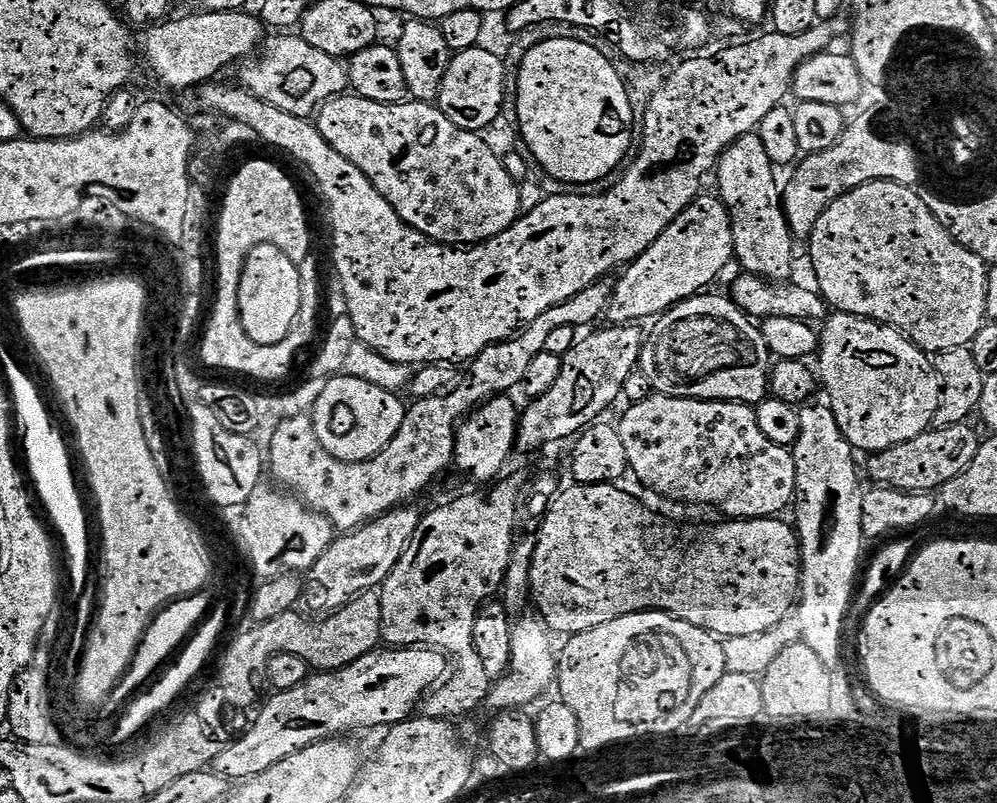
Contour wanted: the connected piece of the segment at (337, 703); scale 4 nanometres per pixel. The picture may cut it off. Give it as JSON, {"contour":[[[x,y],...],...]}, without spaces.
{"contour":[[[425,644],[380,646],[380,649],[378,650],[376,650],[376,648],[370,648],[364,655],[356,659],[356,661],[352,661],[352,663],[347,664],[342,668],[333,671],[321,671],[313,673],[312,675],[309,675],[308,678],[300,685],[286,691],[279,691],[278,693],[272,695],[274,697],[272,697],[271,700],[268,701],[264,706],[262,704],[259,707],[259,710],[261,710],[257,714],[253,724],[250,724],[247,727],[246,732],[248,733],[248,738],[246,738],[246,740],[242,740],[240,744],[236,744],[232,750],[227,751],[224,756],[222,756],[222,758],[219,758],[220,762],[218,762],[218,768],[220,768],[220,770],[224,770],[224,772],[230,772],[230,774],[234,775],[236,780],[245,780],[251,775],[258,775],[258,773],[262,773],[282,759],[288,759],[289,756],[293,755],[293,753],[301,750],[301,748],[305,748],[307,745],[319,743],[323,739],[334,738],[343,735],[344,733],[342,732],[360,730],[362,728],[370,728],[366,730],[376,730],[400,723],[411,715],[412,711],[410,711],[410,708],[412,704],[416,703],[423,692],[443,676],[446,670],[446,662],[448,662],[448,658],[445,653],[441,652],[439,649],[435,649]]]}

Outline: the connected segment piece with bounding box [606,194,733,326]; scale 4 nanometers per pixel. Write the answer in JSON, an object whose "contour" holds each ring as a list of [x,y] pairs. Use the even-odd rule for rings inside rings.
{"contour":[[[701,194],[660,231],[660,236],[638,259],[621,271],[625,272],[621,274],[616,289],[611,289],[606,316],[608,314],[612,319],[609,321],[613,325],[624,326],[643,316],[652,318],[666,312],[672,305],[707,289],[704,287],[719,274],[719,266],[708,264],[707,256],[732,255],[732,222],[728,210],[719,195]],[[684,259],[692,260],[692,264],[676,264]]]}

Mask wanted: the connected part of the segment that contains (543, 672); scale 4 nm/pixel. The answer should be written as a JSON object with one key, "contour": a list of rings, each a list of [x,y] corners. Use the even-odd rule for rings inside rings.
{"contour":[[[539,615],[524,616],[511,625],[511,660],[505,675],[491,685],[492,700],[497,709],[523,709],[532,704],[558,680],[558,652],[552,649],[550,629]]]}

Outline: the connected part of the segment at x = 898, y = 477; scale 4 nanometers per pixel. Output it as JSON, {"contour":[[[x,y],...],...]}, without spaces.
{"contour":[[[967,423],[939,427],[933,432],[925,430],[912,440],[869,455],[868,472],[876,479],[875,483],[900,492],[928,494],[956,476],[972,460],[978,447],[978,439],[968,429]]]}

